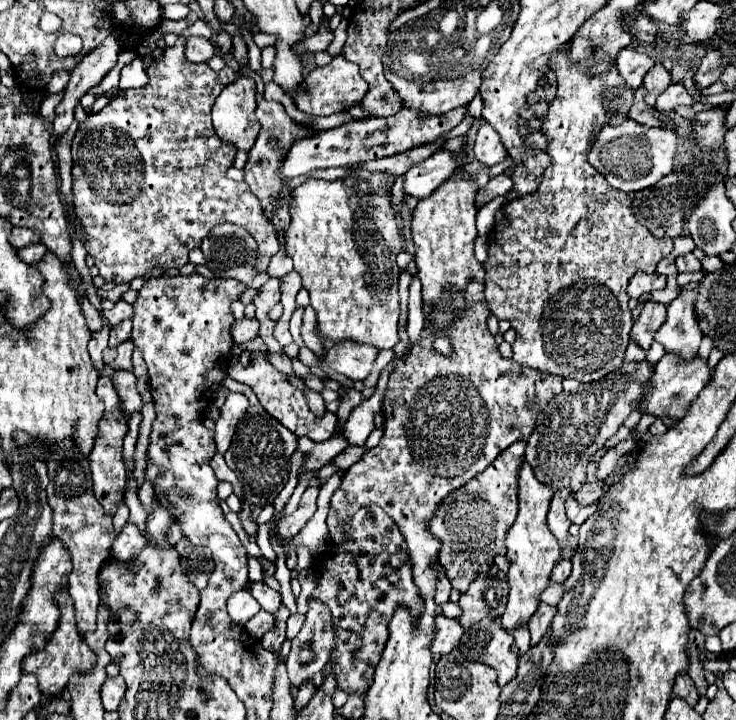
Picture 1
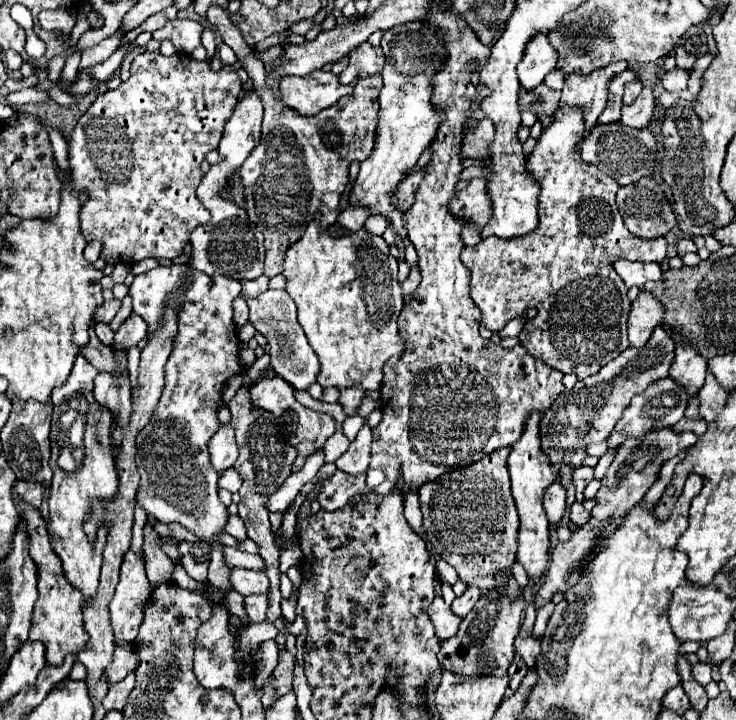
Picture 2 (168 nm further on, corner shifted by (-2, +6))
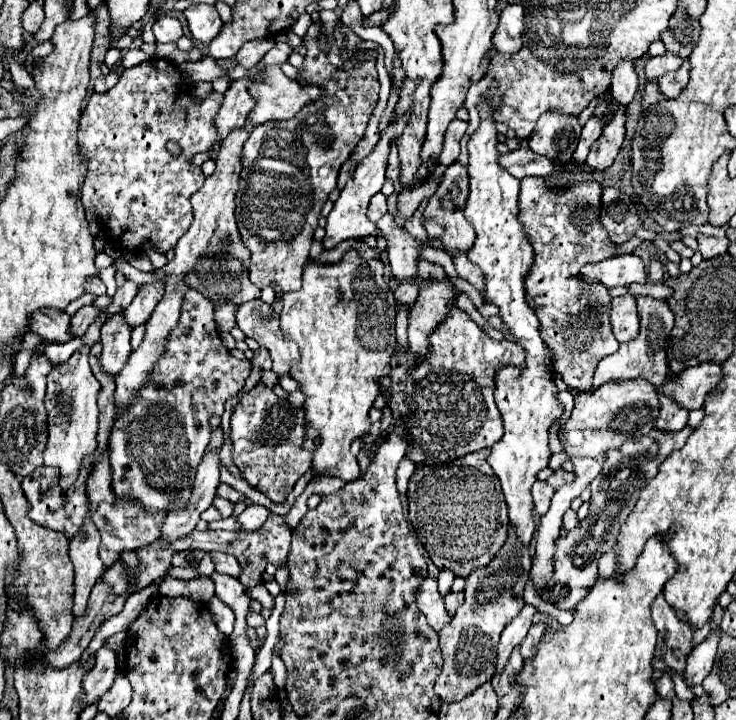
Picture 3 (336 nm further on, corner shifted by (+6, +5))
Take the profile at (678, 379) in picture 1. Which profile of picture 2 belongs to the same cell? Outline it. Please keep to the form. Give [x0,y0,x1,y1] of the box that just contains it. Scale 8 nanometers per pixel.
[607,377,689,449]

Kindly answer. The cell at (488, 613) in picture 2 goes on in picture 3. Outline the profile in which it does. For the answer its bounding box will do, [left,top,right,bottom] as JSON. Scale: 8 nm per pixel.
[435,524,531,702]

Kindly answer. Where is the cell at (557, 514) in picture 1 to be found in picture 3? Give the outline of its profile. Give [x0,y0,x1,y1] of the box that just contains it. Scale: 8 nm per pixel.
[531,482,553,516]

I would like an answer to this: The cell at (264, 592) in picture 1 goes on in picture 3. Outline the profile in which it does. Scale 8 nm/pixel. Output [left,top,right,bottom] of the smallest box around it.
[211,552,241,578]

